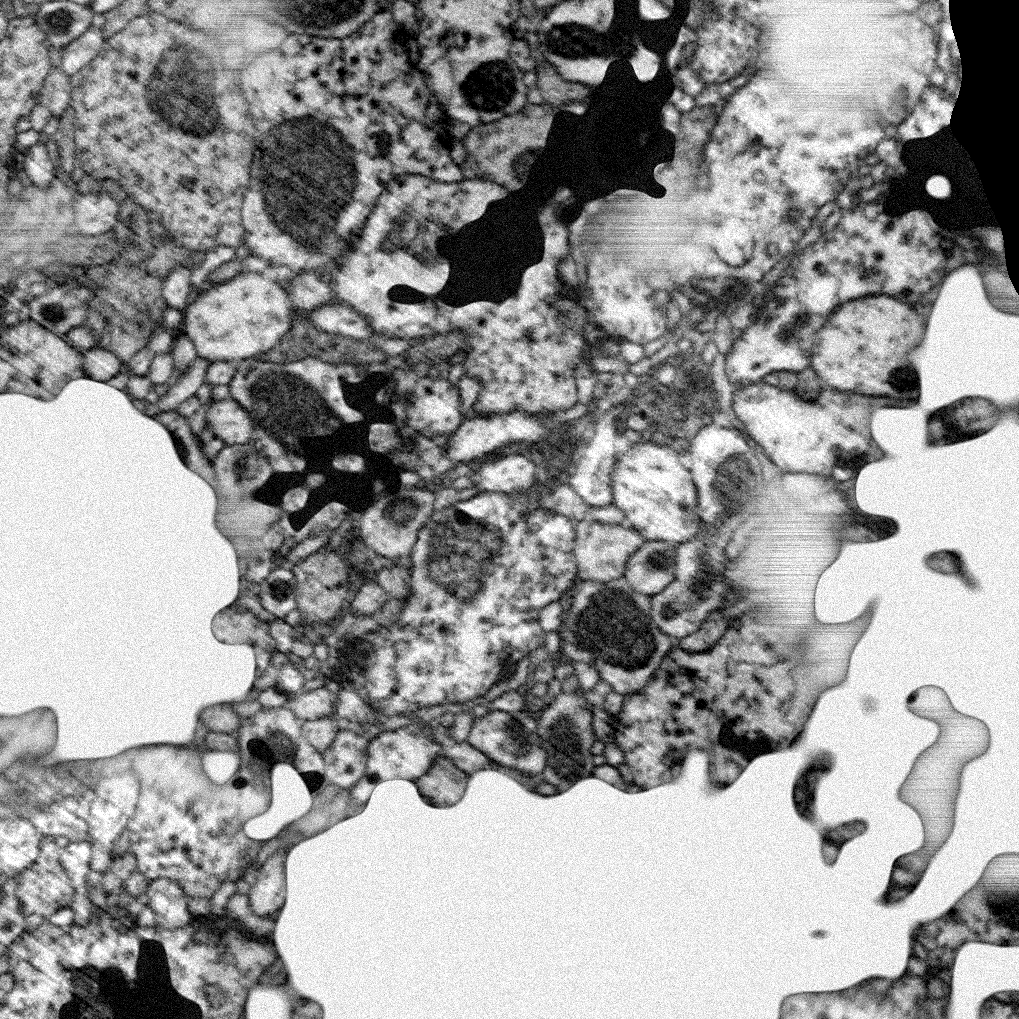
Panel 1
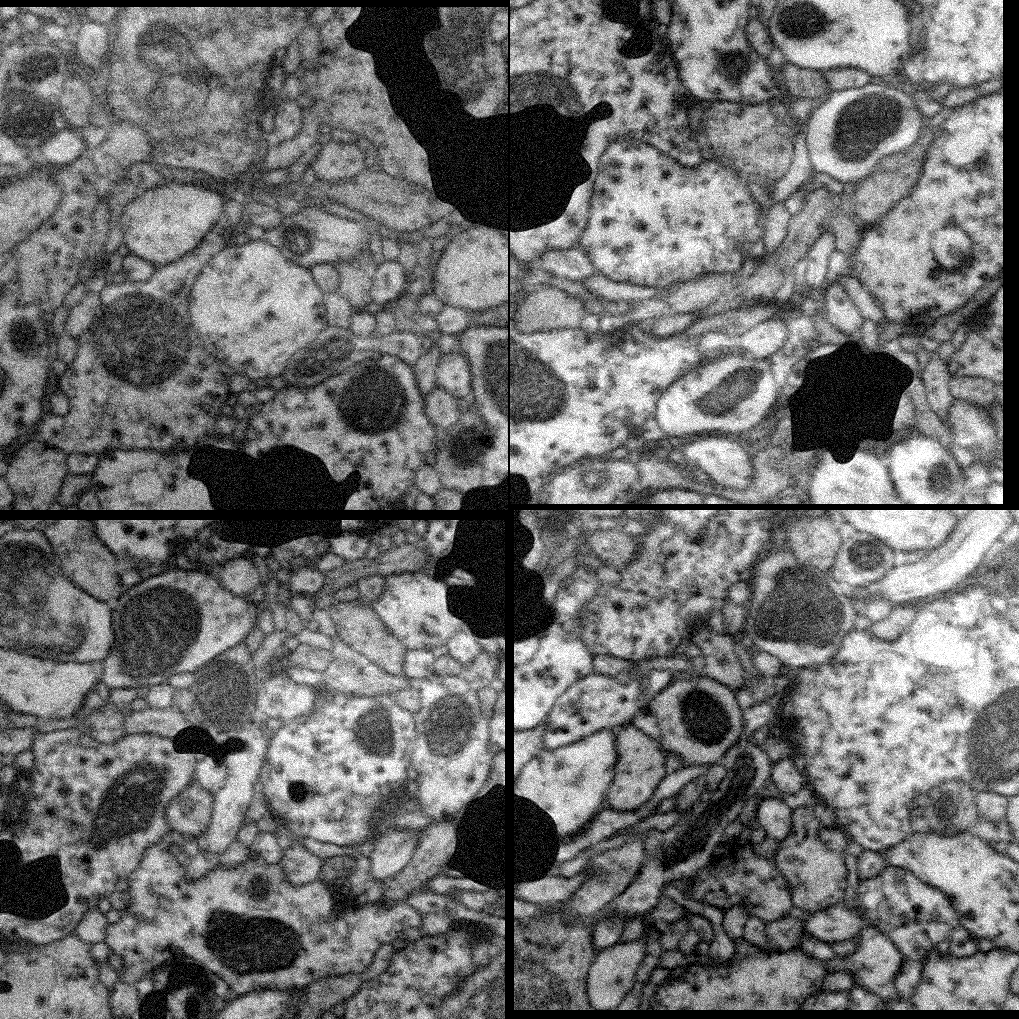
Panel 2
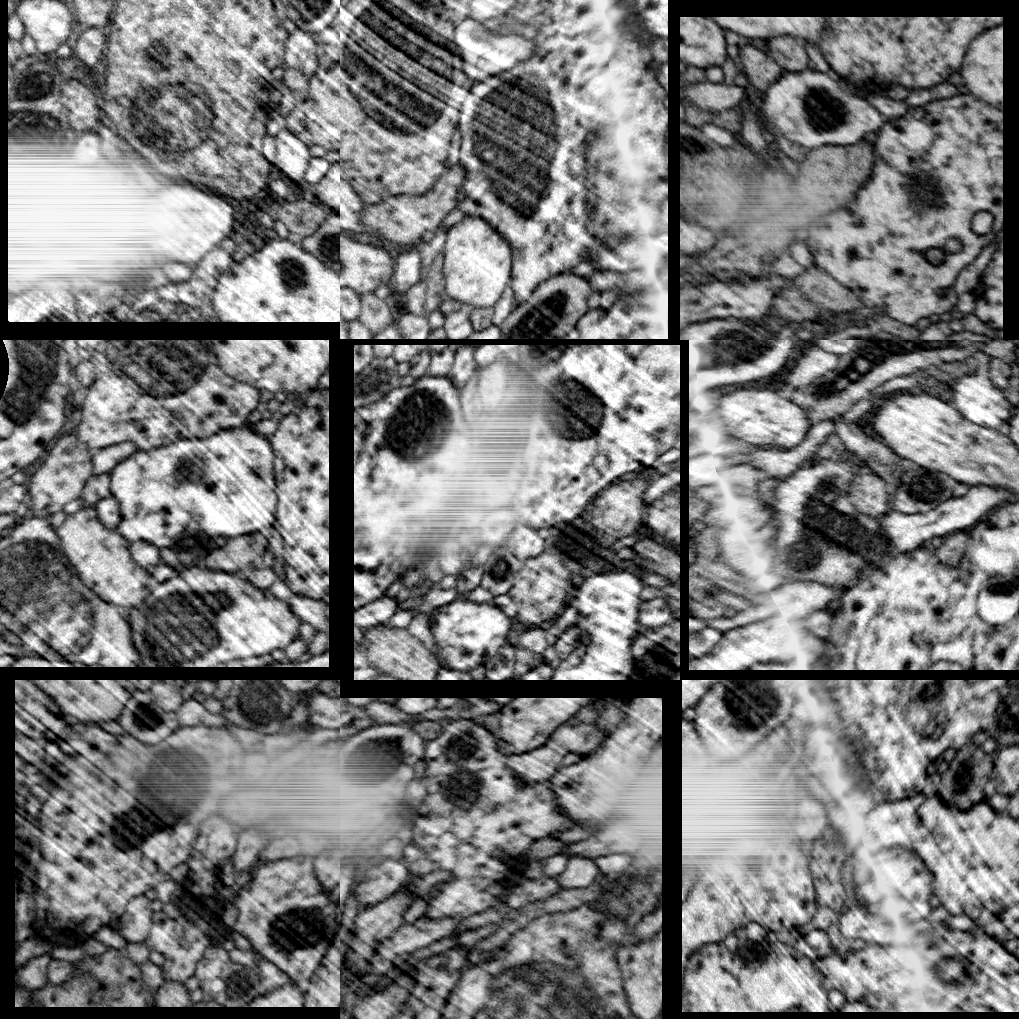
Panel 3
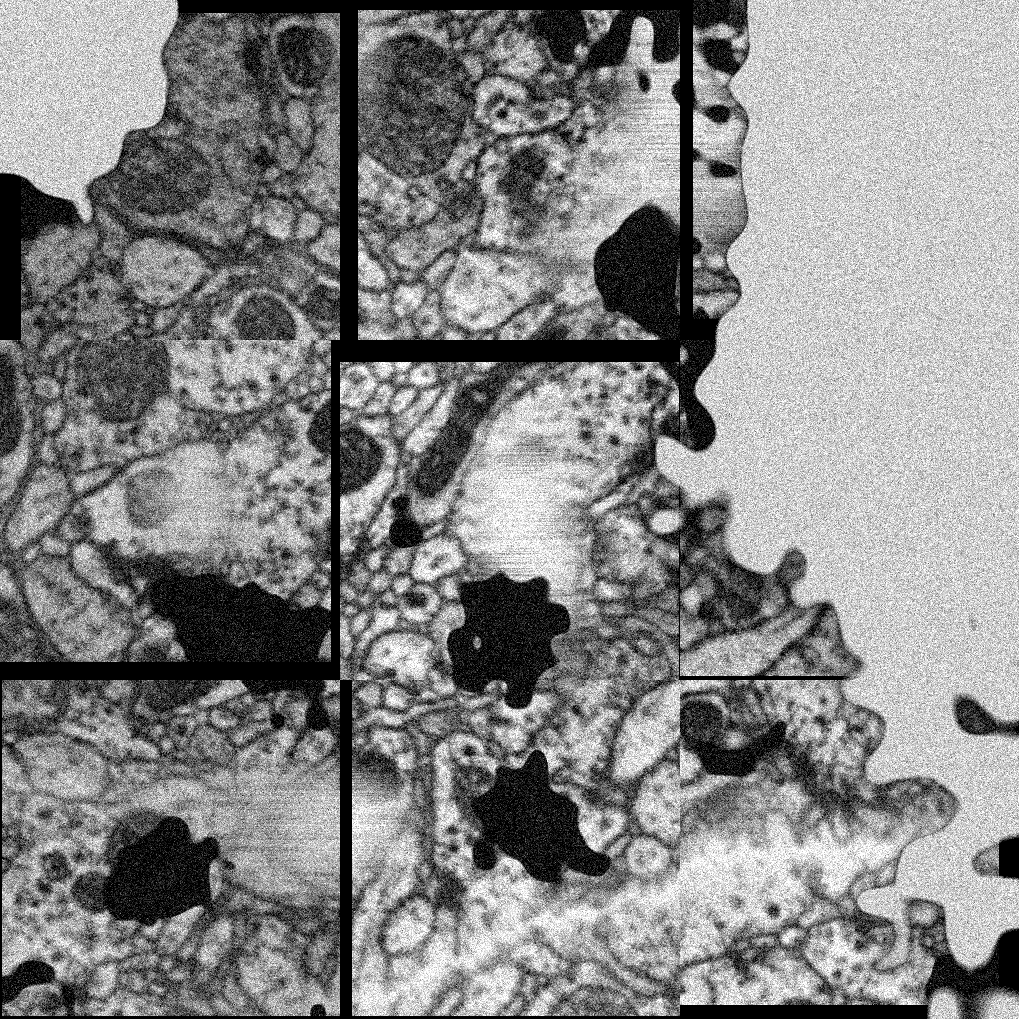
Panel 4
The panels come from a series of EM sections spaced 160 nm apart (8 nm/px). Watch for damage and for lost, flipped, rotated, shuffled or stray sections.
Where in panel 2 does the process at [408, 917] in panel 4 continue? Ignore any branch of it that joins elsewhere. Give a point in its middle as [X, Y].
[393, 851]

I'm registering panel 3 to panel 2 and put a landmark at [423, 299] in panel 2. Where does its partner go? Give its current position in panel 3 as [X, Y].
[426, 312]

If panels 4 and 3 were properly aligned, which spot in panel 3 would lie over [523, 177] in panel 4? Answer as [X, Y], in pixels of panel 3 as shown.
[513, 127]

